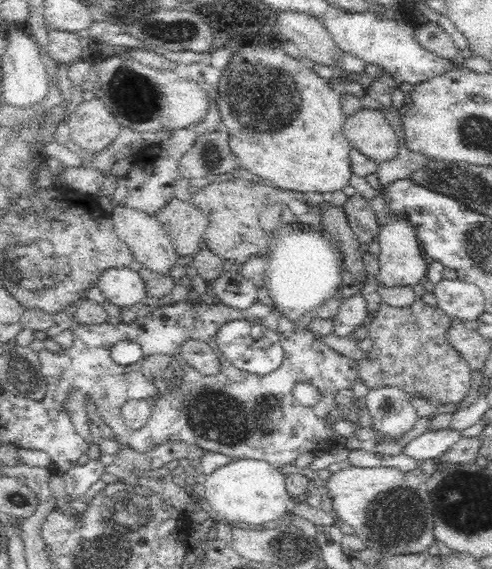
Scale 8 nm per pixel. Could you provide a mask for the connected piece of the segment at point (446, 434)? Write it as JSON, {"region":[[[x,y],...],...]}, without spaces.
{"region":[[[451,428],[445,430],[426,431],[418,438],[411,440],[405,446],[403,453],[415,460],[424,461],[427,459],[438,459],[449,446],[453,446],[462,438],[461,432]]]}

